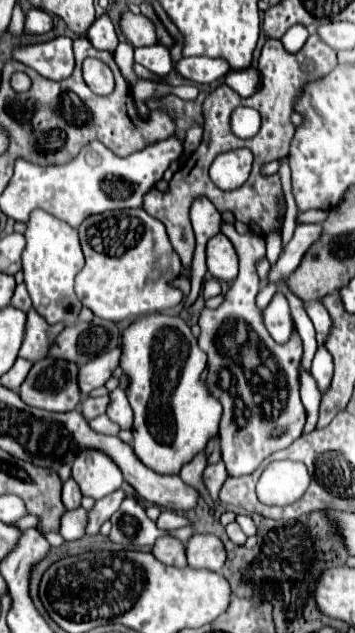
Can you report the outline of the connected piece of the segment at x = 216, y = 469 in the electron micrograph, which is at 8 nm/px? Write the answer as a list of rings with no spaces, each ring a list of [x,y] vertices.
[[[218,462],[218,464],[208,464],[204,474],[202,474],[202,480],[204,480],[204,486],[210,494],[212,500],[218,500],[218,490],[220,486],[224,484],[224,480],[228,478],[228,472],[224,468],[224,462]]]

